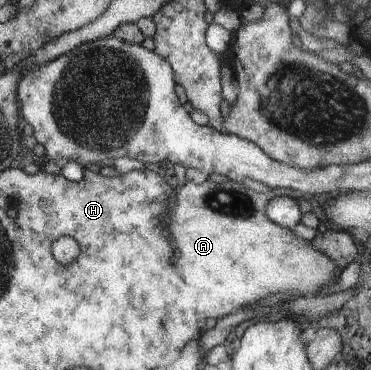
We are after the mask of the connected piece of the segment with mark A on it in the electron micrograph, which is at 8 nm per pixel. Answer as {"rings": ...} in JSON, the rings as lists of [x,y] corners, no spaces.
{"rings":[[[207,179],[202,184],[187,181],[177,190],[175,208],[171,210],[167,228],[171,228],[171,238],[181,252],[178,257],[180,272],[187,284],[191,284],[197,294],[195,303],[199,304],[199,320],[206,318],[218,319],[241,309],[247,304],[253,304],[271,294],[294,295],[295,297],[308,297],[320,292],[338,280],[336,264],[325,254],[312,247],[310,241],[297,237],[287,227],[275,224],[264,211],[267,202],[276,196],[303,198],[311,202],[312,198],[322,205],[323,202],[343,194],[351,194],[352,189],[335,190],[327,194],[303,194],[291,188],[277,188],[275,192],[257,193],[248,189],[240,181],[226,181],[220,184],[209,182]]]}

